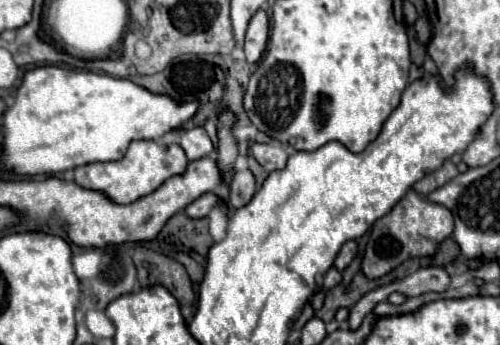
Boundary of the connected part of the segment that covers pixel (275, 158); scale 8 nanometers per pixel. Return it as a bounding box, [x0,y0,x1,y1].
[251,144,289,170]

